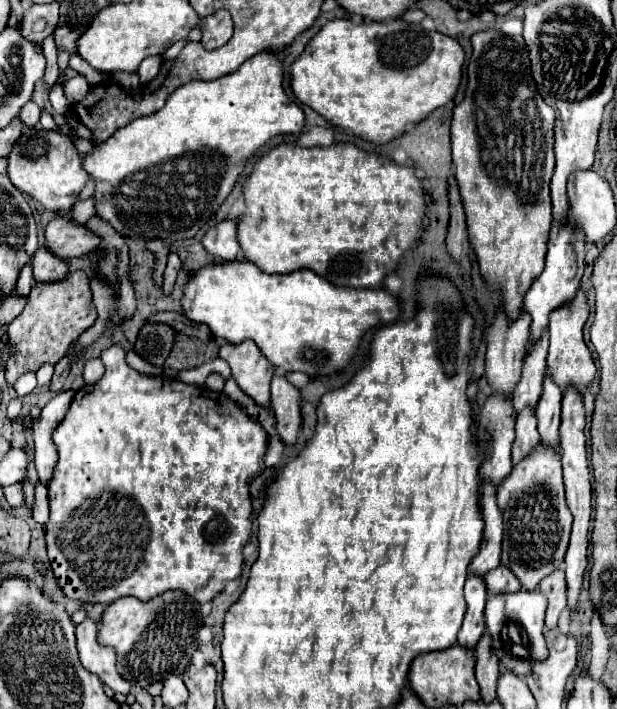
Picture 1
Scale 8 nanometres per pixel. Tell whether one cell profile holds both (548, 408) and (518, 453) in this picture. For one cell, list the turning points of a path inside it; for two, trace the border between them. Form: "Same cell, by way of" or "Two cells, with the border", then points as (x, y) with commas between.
Two cells, with the border (534, 410), (537, 418), (538, 432), (541, 436), (541, 443)

